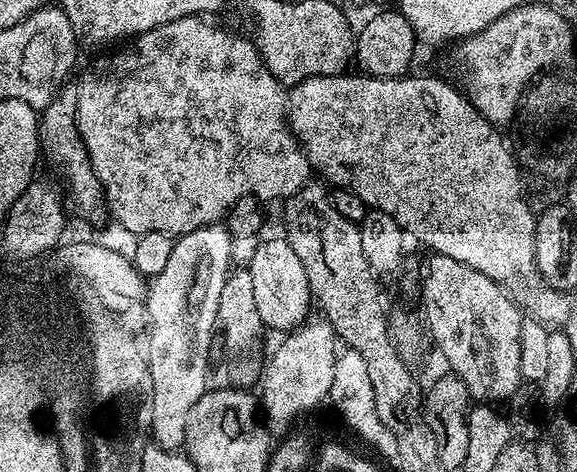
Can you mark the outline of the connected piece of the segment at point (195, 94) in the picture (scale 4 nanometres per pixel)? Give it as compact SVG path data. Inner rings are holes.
M187 16L174 22L166 22L154 30L146 30L131 42L115 50L105 51L108 52L105 56L98 57L92 68L81 74L80 85L75 85L74 88L76 125L80 130L84 149L88 151L94 174L100 183L107 211L112 211L111 219L115 223L126 226L126 230L130 230L136 237L151 232L161 232L173 238L184 236L187 232L198 230L200 227L223 221L228 209L243 196L254 196L261 202L283 201L309 183L311 176L308 175L313 175L314 172L303 148L288 126L285 89L262 62L255 43L251 39L243 40L242 37L235 36L224 28L215 28L206 21L207 19L198 16Z

